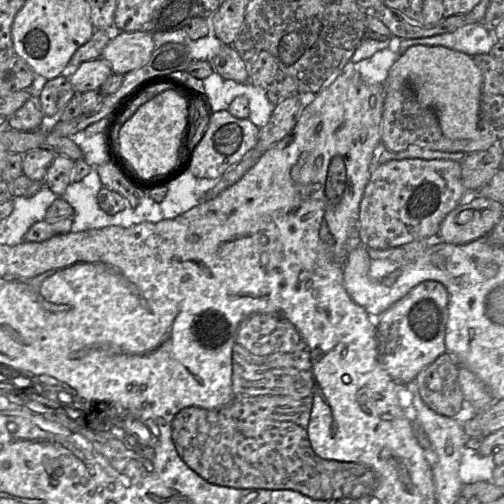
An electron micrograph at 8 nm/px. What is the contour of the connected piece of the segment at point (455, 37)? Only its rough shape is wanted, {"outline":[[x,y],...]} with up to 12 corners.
{"outline":[[483,23],[452,32],[400,40],[399,55],[411,46],[445,46],[473,57],[489,54],[493,33]]}

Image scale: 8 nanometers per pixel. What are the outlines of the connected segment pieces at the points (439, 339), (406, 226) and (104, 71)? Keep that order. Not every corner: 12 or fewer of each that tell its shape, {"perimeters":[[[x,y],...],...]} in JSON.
{"perimeters":[[[425,280],[374,317],[407,384],[446,351],[449,294]],[[460,161],[380,164],[358,231],[367,249],[438,236],[470,196]],[[99,57],[71,69],[77,93],[99,88],[112,74]]]}

